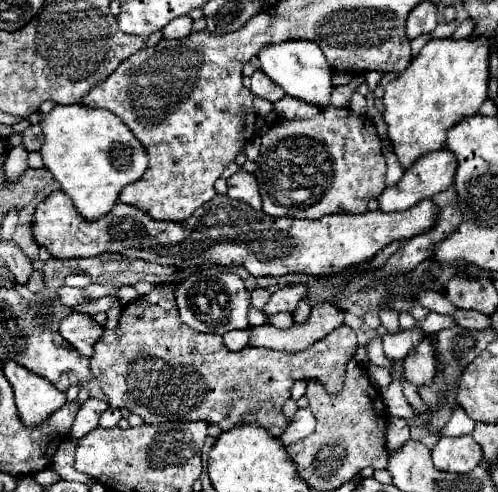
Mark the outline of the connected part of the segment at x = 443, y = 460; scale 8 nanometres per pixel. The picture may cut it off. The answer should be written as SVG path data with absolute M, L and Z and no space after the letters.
M472 435L462 437L440 437L432 451L432 463L440 471L450 473L468 473L482 463L480 445Z

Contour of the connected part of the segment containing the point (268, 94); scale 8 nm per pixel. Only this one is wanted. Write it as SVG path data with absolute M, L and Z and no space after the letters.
M260 69L252 75L252 93L268 99L270 103L276 103L284 97L284 91L280 91L280 87L276 87L276 83L272 83L272 79L268 79L268 75L264 75Z

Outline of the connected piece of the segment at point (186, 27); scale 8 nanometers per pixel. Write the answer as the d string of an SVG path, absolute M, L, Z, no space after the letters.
M180 17L170 21L164 29L162 29L162 39L182 39L186 35L190 35L192 31L192 19L190 17Z

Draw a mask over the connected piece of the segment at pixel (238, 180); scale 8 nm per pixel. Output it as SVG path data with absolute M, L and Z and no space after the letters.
M240 169L238 173L234 173L228 179L228 197L240 199L240 201L252 205L254 209L262 209L262 201L260 201L256 177L252 173L244 171L244 169Z

